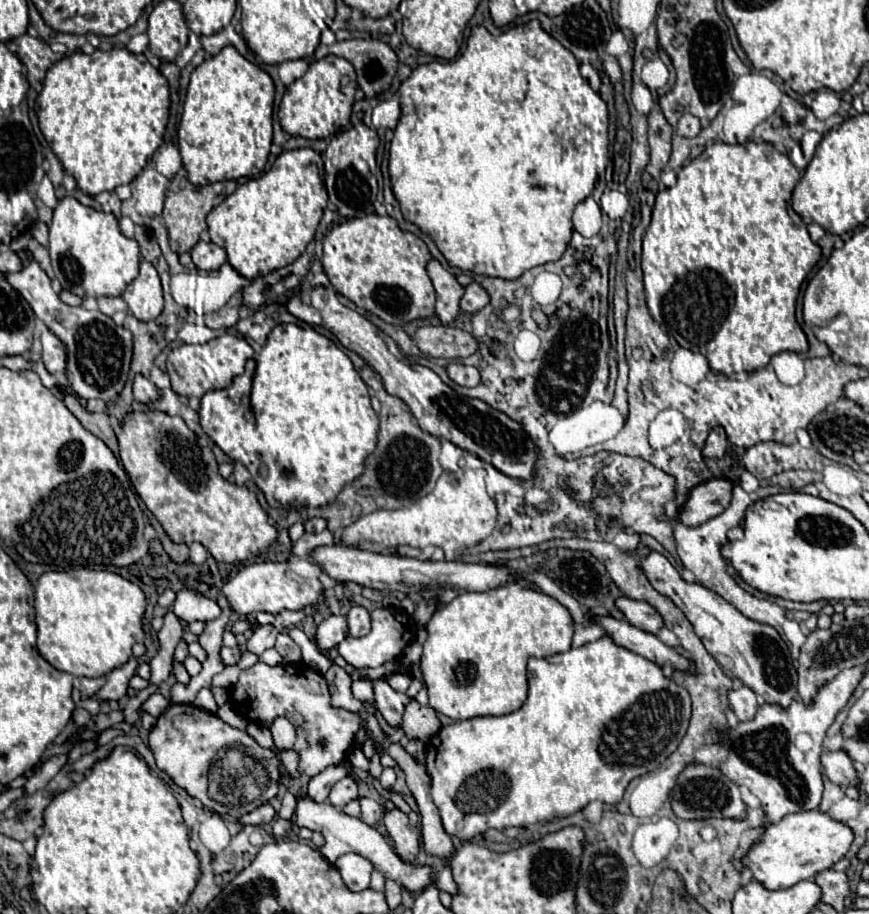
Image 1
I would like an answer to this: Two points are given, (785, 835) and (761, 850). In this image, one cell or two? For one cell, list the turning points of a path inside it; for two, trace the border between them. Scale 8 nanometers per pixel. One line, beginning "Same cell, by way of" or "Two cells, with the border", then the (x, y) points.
Same cell, by way of (766, 852)

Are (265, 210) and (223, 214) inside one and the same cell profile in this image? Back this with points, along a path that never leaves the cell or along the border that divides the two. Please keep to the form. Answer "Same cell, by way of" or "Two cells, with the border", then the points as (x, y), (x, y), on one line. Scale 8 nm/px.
Same cell, by way of (233, 214)

